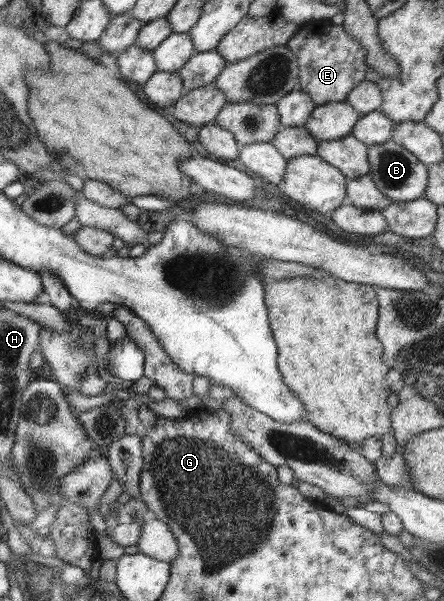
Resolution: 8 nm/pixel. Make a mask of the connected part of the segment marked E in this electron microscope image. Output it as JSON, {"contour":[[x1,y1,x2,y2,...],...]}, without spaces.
{"contour":[[329,19,311,20,293,32,293,35,287,40,285,45,295,56,298,65,298,83,297,89,306,93,310,100,316,105,325,105,326,103,345,102,347,94,359,83,362,82,367,70,364,64,364,49,358,45,357,41,351,39,341,25,332,24]]}

